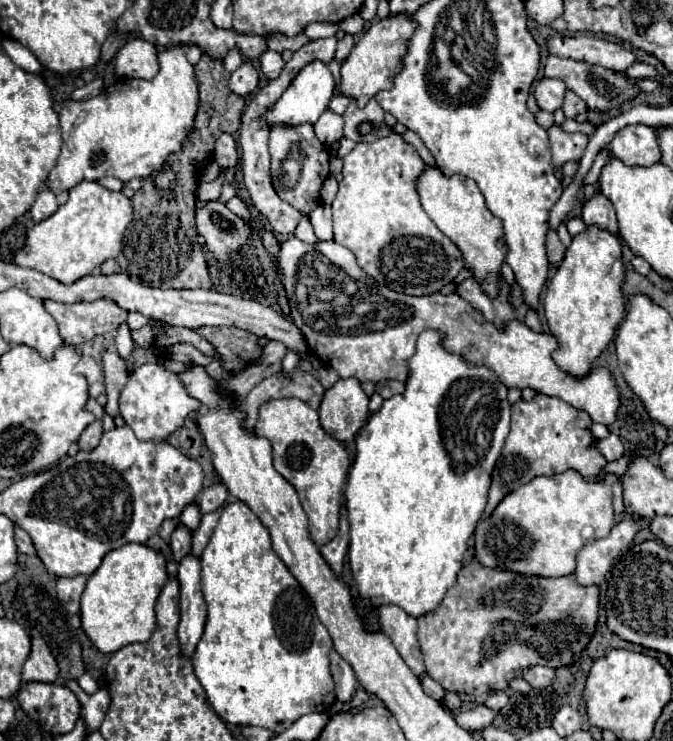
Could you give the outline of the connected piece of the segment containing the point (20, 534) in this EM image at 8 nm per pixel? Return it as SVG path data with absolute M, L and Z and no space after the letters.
M16 527L14 529L14 539L16 539L16 545L18 545L18 551L20 553L26 553L26 555L34 555L36 553L30 535L22 527Z

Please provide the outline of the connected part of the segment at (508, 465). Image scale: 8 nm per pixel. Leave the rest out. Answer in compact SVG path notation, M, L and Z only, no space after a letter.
M536 393L534 399L530 399L530 401L524 401L524 399L516 401L512 405L512 431L510 431L510 435L506 439L504 451L502 451L500 461L498 461L498 465L494 469L494 475L492 475L492 487L490 487L490 495L488 495L488 505L484 509L484 517L488 517L494 511L494 507L500 503L500 499L508 491L518 489L522 483L528 483L528 481L532 481L538 475L552 477L552 475L564 473L568 469L574 469L586 481L598 481L598 479L602 479L606 475L604 467L608 465L608 461L598 451L598 447L596 447L598 439L592 435L590 427L592 427L592 419L590 419L590 415L586 411L568 405L568 403L564 403L558 397L548 397L544 393Z

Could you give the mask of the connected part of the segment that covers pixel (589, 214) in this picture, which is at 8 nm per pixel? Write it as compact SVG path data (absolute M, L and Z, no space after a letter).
M594 193L590 201L584 203L582 207L582 219L586 221L586 225L596 225L616 237L618 235L618 227L616 227L616 213L614 213L614 207L612 203L600 195L600 193Z

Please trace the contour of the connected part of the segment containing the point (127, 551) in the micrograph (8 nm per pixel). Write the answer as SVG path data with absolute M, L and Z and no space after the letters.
M126 543L120 549L110 551L102 565L88 577L82 593L80 619L82 629L102 653L114 653L130 643L144 643L156 629L154 605L166 583L166 559L160 551L142 543Z

